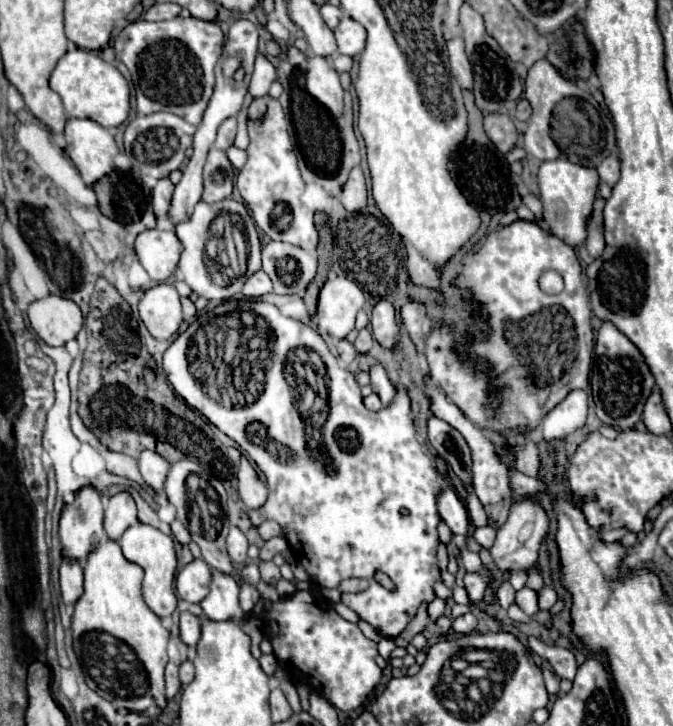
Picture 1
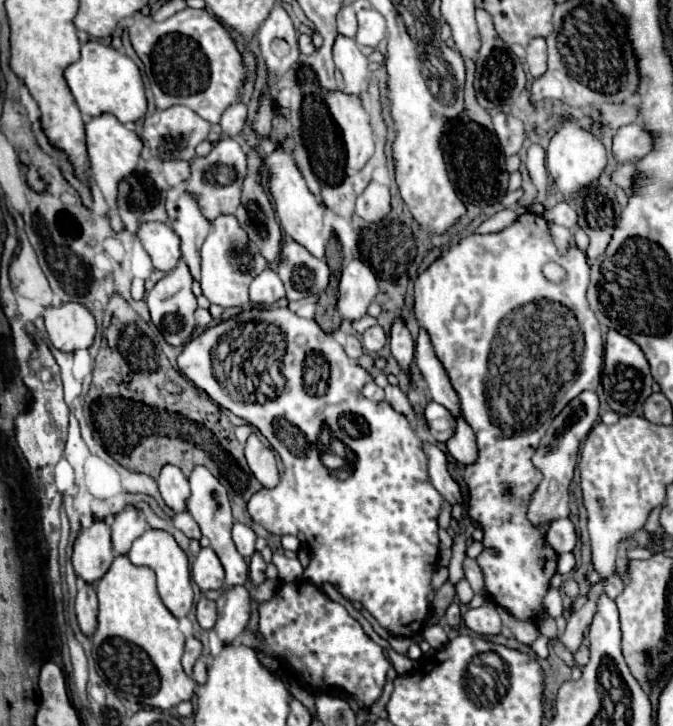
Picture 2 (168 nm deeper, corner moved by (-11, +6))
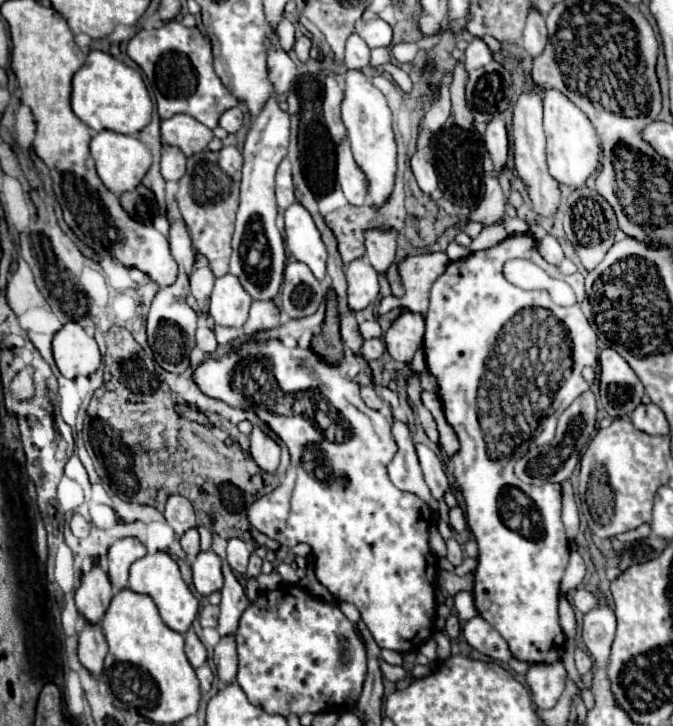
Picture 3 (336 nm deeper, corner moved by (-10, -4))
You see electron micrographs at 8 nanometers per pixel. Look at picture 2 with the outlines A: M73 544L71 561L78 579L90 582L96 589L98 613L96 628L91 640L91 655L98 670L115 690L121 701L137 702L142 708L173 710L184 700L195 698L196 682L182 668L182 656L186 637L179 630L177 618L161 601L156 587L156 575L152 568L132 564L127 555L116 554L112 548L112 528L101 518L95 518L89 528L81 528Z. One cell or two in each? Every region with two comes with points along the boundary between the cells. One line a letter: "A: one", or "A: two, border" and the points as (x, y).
A: two, border (116, 554), (106, 570), (94, 585)

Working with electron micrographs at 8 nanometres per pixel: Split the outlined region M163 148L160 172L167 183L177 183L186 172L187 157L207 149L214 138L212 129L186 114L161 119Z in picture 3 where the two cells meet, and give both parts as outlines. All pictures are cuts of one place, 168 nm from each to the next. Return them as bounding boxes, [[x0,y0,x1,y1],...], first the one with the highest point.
[[159,114,214,157],[160,144,187,183]]

